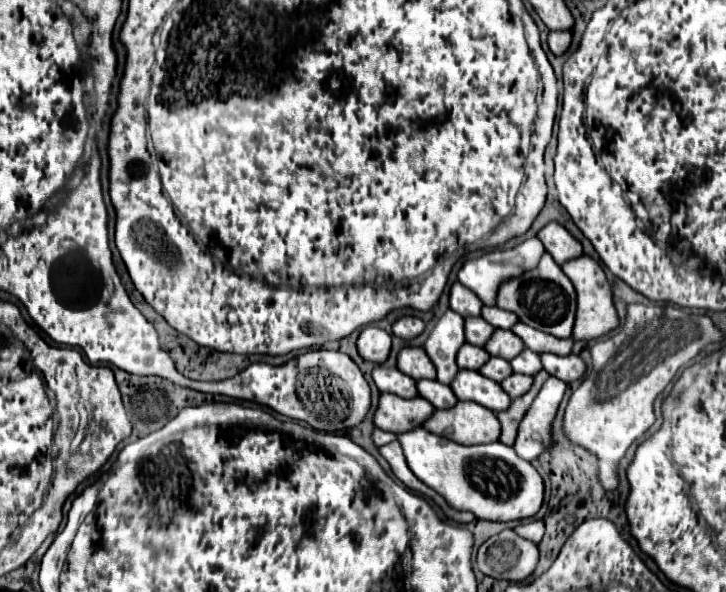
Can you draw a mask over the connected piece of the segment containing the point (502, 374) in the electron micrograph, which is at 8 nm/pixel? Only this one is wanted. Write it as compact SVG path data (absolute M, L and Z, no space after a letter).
M490 358L480 372L482 372L486 378L492 378L494 382L502 382L502 380L508 378L514 370L512 370L512 366L510 366L508 360L504 360L504 358Z

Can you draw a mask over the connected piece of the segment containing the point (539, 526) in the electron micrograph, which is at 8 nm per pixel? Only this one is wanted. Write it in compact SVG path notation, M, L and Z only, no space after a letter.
M538 520L538 522L522 524L522 526L516 528L516 532L518 532L522 538L526 538L526 540L530 540L530 542L534 542L534 544L540 544L540 540L542 540L542 536L544 536L544 522Z

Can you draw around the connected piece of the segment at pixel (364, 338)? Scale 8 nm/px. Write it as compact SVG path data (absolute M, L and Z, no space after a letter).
M368 326L360 332L358 338L358 354L374 364L384 364L390 356L390 334L376 328L376 326Z

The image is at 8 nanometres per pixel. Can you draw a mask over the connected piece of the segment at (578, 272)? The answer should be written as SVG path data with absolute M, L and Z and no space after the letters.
M584 254L576 260L568 260L562 266L562 270L572 280L576 294L578 294L578 310L576 310L576 324L574 324L572 338L574 340L594 340L594 338L600 338L600 336L608 334L610 330L614 330L620 324L620 318L618 318L616 308L614 308L612 288L604 276L602 266Z

